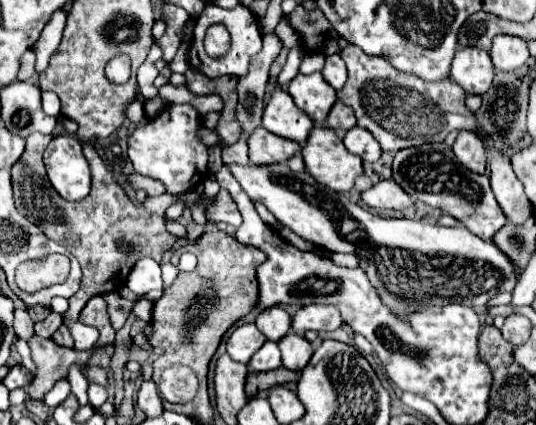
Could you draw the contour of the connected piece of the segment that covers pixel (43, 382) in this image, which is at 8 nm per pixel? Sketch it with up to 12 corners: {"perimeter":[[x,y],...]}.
{"perimeter":[[31,336],[39,368],[31,386],[41,398],[79,366],[89,382],[107,386],[109,370],[89,364],[91,352]]}

